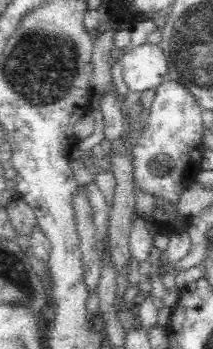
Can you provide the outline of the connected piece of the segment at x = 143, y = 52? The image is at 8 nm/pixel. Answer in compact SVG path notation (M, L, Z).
M148 40L124 54L121 63L127 88L136 92L156 88L169 74L161 46Z

